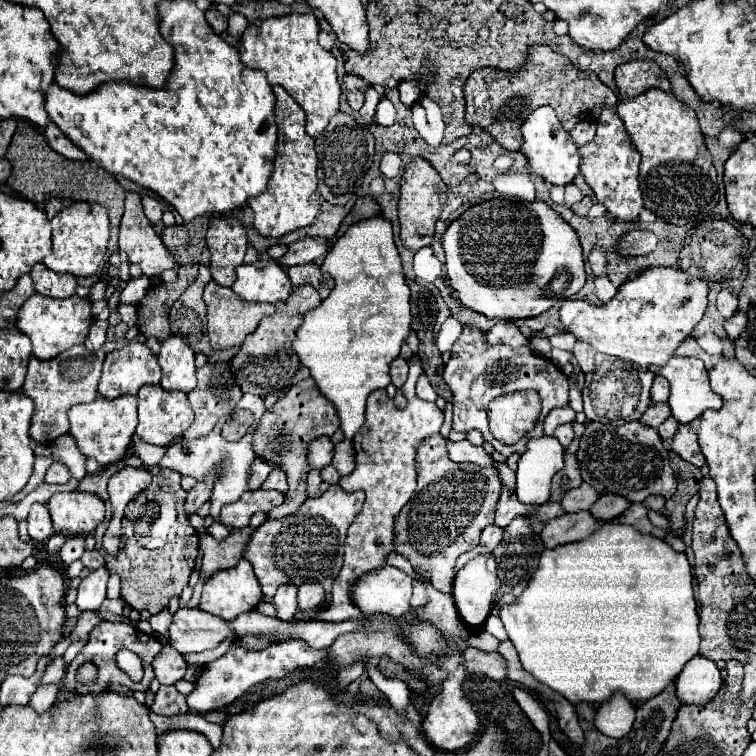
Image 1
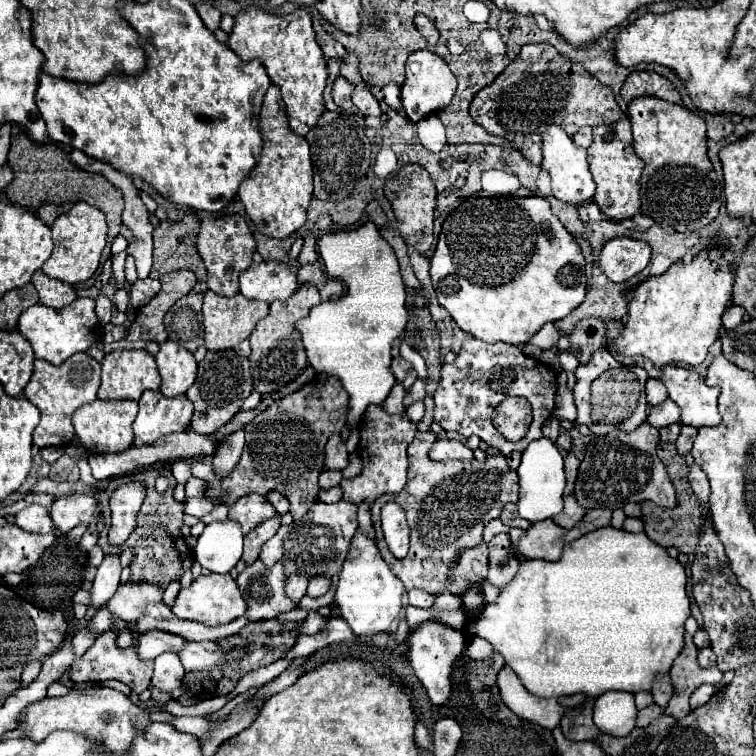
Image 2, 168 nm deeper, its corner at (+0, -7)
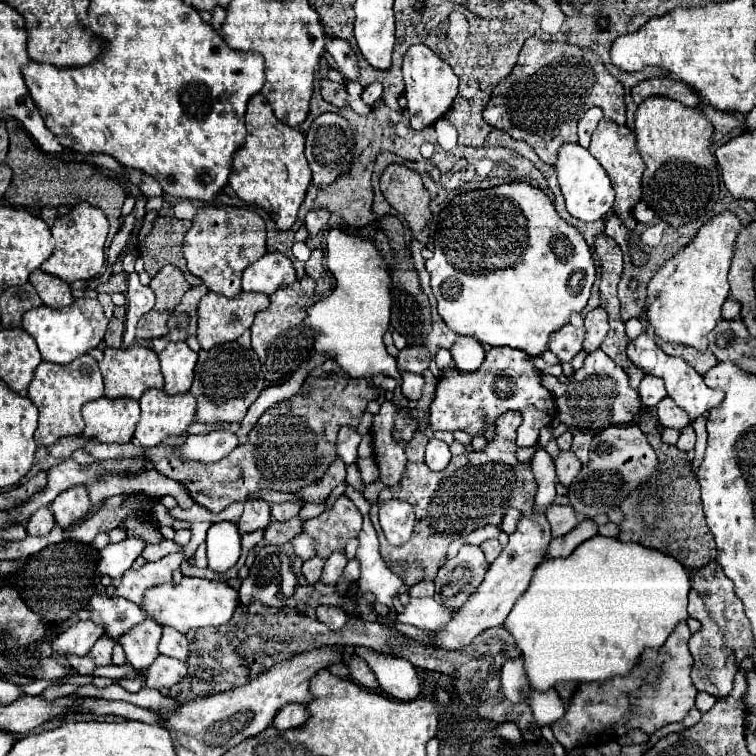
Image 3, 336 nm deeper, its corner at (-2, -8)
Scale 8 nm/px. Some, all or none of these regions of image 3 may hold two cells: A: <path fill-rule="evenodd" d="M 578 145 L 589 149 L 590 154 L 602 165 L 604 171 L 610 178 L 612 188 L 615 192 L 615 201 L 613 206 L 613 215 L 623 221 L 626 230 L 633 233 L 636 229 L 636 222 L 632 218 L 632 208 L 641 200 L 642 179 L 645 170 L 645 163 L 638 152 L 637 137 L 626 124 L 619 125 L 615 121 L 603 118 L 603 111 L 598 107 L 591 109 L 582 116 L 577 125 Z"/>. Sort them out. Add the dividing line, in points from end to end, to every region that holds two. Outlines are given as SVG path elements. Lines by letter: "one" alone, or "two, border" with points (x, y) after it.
A: two, border (603, 118), (597, 123), (591, 133), (588, 148)

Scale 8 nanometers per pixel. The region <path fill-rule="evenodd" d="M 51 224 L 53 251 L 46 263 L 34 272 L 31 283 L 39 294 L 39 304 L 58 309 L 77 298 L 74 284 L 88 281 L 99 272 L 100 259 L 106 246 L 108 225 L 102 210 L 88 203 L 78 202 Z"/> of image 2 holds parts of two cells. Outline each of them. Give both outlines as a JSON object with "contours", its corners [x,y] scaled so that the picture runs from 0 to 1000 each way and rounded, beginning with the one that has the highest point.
{"contours":[[[[103,267],[86,283],[79,283],[67,296],[70,332],[53,357],[66,368],[101,376],[127,365],[132,343],[140,325],[143,298],[135,278],[116,269]]],[[[50,356],[42,365],[41,374],[52,389],[52,402],[77,409],[94,402],[102,394],[102,385],[97,376],[89,376],[82,370],[66,368]]]]}

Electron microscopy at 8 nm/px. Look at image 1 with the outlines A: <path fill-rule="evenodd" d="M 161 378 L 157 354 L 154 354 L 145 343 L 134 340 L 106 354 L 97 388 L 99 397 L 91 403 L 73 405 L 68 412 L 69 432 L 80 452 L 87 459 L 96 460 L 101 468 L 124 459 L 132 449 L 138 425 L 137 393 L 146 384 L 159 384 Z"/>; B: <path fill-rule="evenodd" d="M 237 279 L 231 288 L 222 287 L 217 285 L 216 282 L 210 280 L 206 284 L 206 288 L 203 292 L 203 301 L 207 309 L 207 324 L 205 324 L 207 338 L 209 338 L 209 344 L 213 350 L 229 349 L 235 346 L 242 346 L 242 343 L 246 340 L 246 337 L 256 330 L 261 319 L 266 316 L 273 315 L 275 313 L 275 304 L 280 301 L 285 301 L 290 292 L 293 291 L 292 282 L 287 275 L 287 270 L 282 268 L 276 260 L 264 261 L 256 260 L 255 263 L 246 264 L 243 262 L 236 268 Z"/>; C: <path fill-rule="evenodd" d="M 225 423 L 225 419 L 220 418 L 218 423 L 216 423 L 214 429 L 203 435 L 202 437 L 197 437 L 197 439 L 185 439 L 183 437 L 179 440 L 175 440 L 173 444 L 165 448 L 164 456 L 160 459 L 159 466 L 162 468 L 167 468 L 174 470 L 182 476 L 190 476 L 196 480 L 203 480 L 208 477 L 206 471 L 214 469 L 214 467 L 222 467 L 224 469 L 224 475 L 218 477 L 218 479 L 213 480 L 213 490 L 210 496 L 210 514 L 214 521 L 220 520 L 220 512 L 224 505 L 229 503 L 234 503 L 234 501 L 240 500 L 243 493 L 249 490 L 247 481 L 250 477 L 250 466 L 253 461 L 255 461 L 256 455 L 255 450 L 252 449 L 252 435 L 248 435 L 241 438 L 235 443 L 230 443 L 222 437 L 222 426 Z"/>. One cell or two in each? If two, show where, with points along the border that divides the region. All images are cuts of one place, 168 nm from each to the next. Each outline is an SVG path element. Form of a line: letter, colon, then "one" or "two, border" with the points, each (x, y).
A: two, border (99, 396), (101, 395), (106, 398), (114, 398), (121, 394), (133, 394), (136, 396)
B: two, border (231, 288), (237, 296), (245, 300), (265, 301), (274, 304)
C: one

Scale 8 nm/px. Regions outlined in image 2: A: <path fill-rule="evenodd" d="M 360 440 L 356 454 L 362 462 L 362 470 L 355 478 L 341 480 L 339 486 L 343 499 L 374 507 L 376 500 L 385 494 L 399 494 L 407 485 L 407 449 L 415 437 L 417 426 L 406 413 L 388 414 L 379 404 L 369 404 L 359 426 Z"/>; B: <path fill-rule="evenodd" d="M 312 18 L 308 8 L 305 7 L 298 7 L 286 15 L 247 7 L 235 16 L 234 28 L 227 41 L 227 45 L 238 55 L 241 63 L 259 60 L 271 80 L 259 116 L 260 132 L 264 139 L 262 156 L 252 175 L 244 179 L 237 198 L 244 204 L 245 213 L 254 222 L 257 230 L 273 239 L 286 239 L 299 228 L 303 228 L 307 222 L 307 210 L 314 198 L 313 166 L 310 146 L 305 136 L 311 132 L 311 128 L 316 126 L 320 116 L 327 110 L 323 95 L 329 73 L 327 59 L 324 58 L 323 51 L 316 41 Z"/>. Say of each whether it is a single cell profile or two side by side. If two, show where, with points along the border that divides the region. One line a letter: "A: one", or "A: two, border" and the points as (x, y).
A: one
B: two, border (271, 84), (279, 89), (289, 127), (297, 135), (304, 137)

